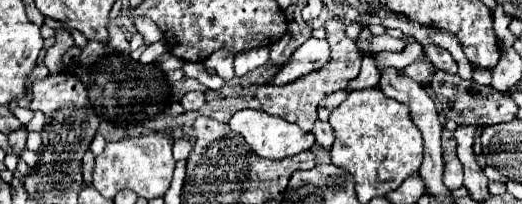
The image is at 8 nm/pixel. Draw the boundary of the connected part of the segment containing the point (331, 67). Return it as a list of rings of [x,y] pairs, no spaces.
[[[327,21],[325,23],[325,31],[327,31],[327,41],[331,45],[331,61],[329,65],[321,67],[317,73],[309,73],[309,77],[301,77],[293,83],[281,85],[281,87],[273,87],[273,85],[259,85],[255,91],[255,97],[261,101],[261,109],[269,115],[281,117],[285,121],[291,121],[295,125],[299,125],[303,131],[311,131],[315,119],[318,119],[317,106],[327,95],[331,95],[333,91],[345,89],[349,79],[355,79],[359,75],[359,67],[361,67],[361,51],[357,47],[357,43],[353,39],[345,37],[345,25],[339,21]]]

